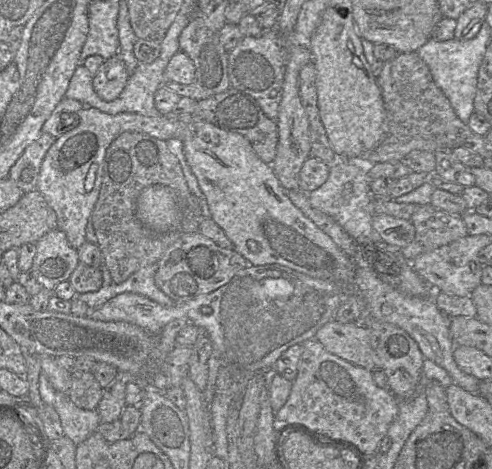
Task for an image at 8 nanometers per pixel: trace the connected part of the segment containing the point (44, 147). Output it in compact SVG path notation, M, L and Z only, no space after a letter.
M42 133L38 139L29 144L15 164L11 167L8 178L23 193L37 189L38 176L44 157L56 138Z

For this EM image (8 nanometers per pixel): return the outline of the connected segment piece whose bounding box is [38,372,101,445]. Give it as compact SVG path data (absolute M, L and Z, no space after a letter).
M39 375L39 393L42 402L52 406L59 415L63 433L75 445L86 440L101 423L98 410L84 410L77 407L68 394L56 391L46 375Z

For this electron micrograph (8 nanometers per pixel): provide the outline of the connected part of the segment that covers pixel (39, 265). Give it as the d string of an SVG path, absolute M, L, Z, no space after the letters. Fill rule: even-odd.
M59 229L47 232L35 244L36 254L29 272L44 289L52 292L57 284L69 279L79 264L78 251L70 246L66 234Z

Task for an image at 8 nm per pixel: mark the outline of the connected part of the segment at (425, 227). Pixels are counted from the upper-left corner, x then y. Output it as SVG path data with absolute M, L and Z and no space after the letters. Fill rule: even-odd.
M419 205L411 216L415 227L414 240L399 250L399 254L411 262L422 253L448 245L467 234L463 215L451 215L429 205Z

